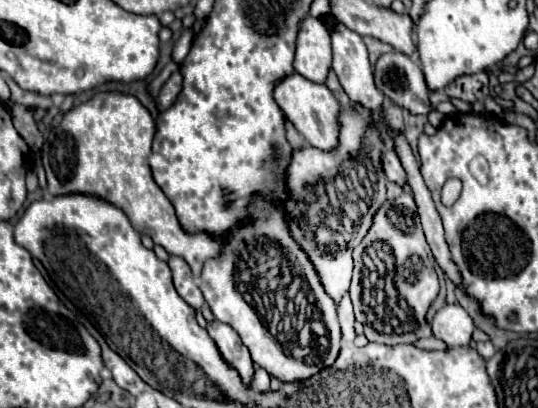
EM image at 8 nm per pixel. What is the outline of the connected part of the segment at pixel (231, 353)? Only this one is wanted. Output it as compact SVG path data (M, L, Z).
M219 320L209 322L207 324L207 332L215 340L215 344L217 344L219 352L223 354L223 358L241 374L243 382L247 386L251 386L251 380L253 380L253 360L249 356L249 350L243 346L239 334L231 326L227 326L227 324L219 322Z

